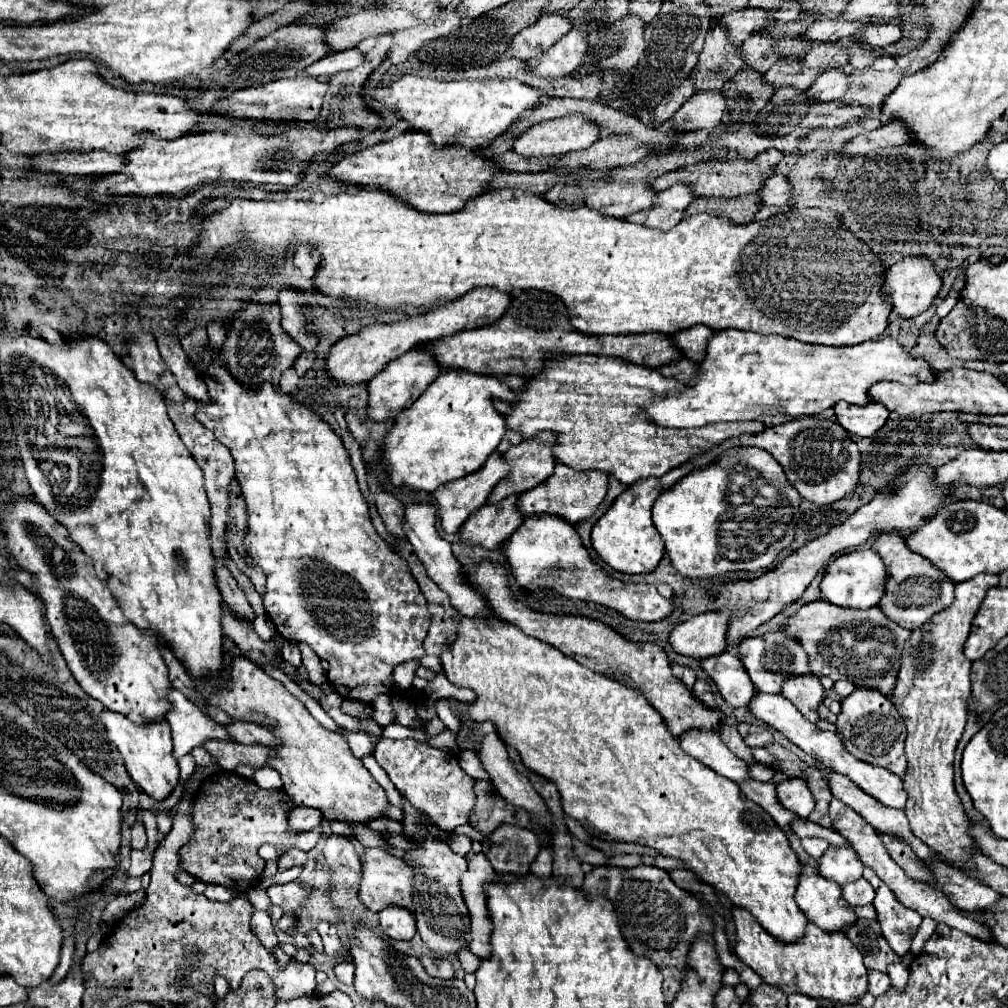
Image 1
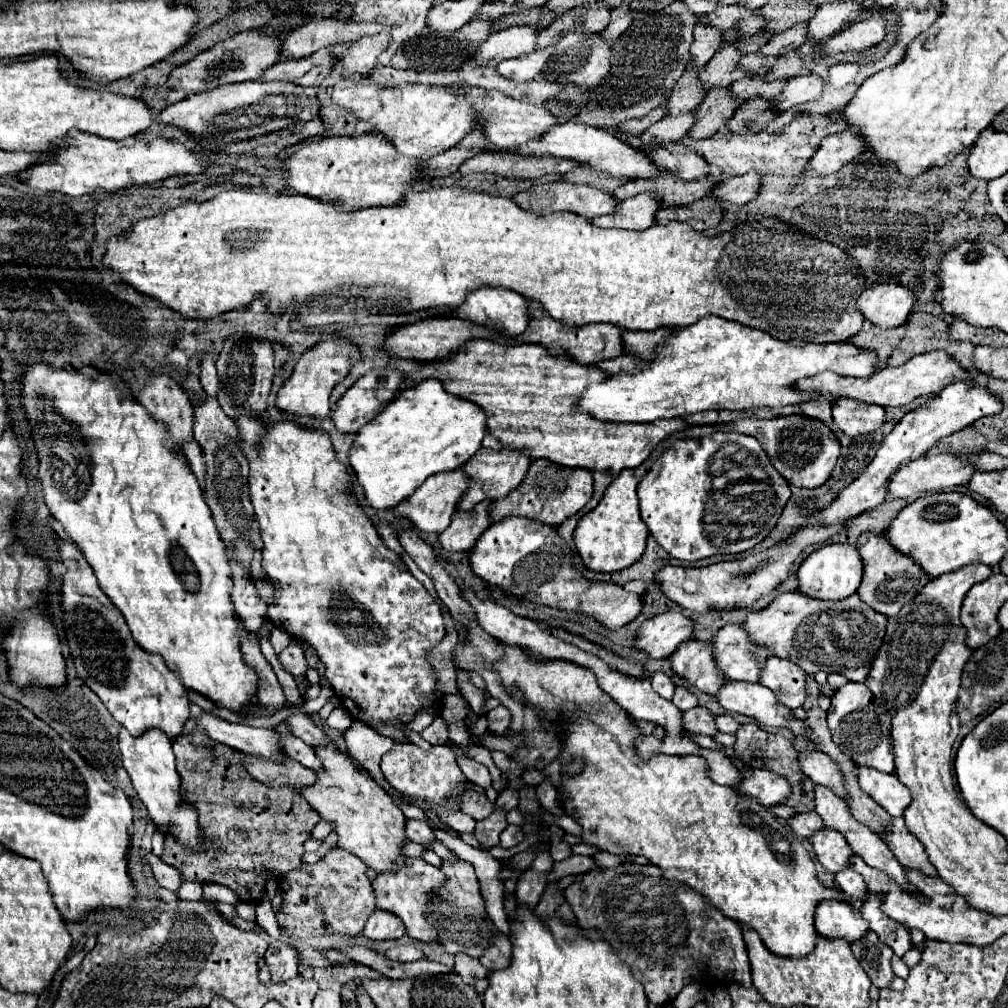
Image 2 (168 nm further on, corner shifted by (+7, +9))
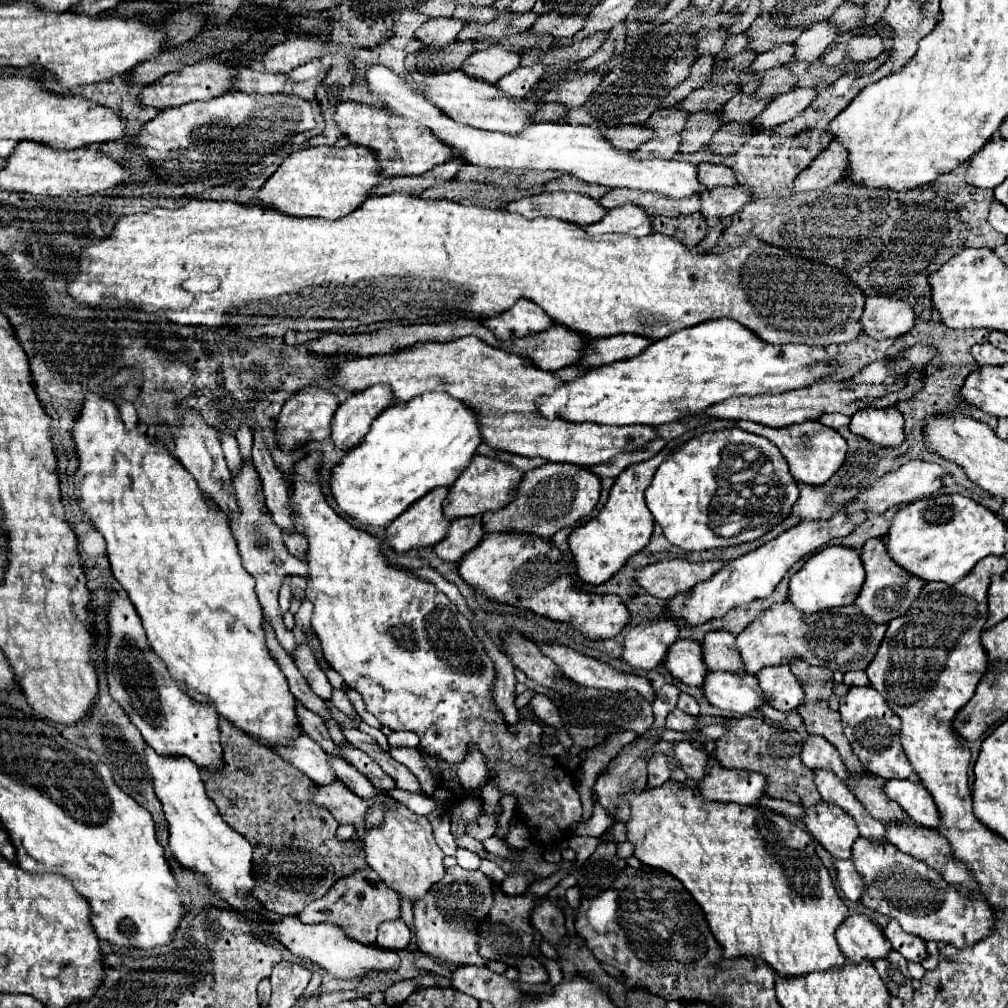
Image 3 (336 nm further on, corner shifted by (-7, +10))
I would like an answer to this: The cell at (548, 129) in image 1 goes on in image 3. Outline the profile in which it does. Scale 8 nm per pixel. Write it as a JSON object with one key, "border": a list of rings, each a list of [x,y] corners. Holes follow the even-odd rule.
{"border":[[[462,70],[426,76],[420,82],[420,90],[422,90],[422,94],[426,96],[428,102],[438,106],[444,114],[448,114],[452,120],[456,120],[460,124],[476,126],[476,128],[482,128],[482,130],[510,132],[510,134],[532,124],[530,112],[522,110],[518,100],[506,100],[496,86],[492,86],[488,82],[482,82],[482,80],[476,80],[468,74],[464,74]]]}

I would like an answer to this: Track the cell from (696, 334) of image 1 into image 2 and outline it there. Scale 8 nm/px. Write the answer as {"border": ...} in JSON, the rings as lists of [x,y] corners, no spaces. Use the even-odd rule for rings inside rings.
{"border":[[[656,329],[656,331],[628,331],[624,333],[624,349],[630,355],[638,355],[644,359],[652,359],[656,355],[658,343],[662,343],[666,337],[670,337],[674,329]]]}

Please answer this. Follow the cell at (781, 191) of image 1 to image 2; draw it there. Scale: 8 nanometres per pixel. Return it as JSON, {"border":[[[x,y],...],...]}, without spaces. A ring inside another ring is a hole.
{"border":[[[750,171],[746,175],[724,179],[712,191],[712,197],[724,203],[732,203],[732,205],[746,205],[752,199],[756,199],[756,191],[760,191],[760,175]]]}

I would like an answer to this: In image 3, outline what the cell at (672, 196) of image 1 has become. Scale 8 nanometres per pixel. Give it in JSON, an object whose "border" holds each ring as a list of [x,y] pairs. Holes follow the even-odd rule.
{"border":[[[624,204],[608,210],[600,222],[586,226],[586,230],[588,234],[626,234],[634,238],[652,234],[650,216],[634,204]]]}

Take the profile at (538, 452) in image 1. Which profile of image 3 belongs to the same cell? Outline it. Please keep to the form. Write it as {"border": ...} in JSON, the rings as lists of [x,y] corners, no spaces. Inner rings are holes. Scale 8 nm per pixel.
{"border":[[[474,456],[470,462],[470,468],[460,474],[458,482],[450,486],[450,492],[444,500],[444,516],[448,520],[462,518],[462,516],[478,516],[490,510],[500,510],[506,506],[512,498],[512,492],[518,488],[518,482],[522,480],[522,472],[516,470],[510,464],[504,464],[496,458],[486,456]]]}

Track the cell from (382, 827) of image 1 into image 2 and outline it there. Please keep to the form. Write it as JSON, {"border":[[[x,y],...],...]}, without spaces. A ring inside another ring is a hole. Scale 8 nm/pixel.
{"border":[[[408,819],[406,821],[406,837],[410,841],[416,841],[420,845],[428,845],[430,841],[434,841],[434,835],[432,835],[432,829],[428,823],[422,823],[422,821],[414,821],[414,819]]]}

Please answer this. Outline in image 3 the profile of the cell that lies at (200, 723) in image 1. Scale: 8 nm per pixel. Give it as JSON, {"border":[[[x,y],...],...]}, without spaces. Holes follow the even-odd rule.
{"border":[[[306,734],[296,738],[292,746],[274,746],[272,750],[302,770],[316,784],[330,784],[338,780],[330,766],[330,756]]]}

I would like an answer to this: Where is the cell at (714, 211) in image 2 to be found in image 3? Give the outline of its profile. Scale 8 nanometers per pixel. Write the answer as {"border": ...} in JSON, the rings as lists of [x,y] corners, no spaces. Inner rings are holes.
{"border":[[[698,212],[690,216],[682,216],[682,218],[656,216],[652,218],[652,226],[654,226],[654,232],[674,236],[688,248],[694,248],[706,236],[706,230],[708,230],[706,220]]]}

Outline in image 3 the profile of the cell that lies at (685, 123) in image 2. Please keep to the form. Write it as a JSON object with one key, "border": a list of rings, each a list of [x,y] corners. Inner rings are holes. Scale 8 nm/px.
{"border":[[[674,134],[670,138],[654,138],[642,144],[634,156],[636,158],[672,158],[678,152],[680,146],[680,134]]]}

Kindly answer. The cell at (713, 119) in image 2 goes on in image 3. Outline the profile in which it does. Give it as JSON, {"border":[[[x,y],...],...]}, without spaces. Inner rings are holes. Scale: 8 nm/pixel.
{"border":[[[700,112],[700,114],[692,114],[682,130],[682,142],[678,152],[682,154],[690,154],[690,152],[698,152],[700,148],[704,148],[712,134],[722,126],[722,118],[718,112]]]}

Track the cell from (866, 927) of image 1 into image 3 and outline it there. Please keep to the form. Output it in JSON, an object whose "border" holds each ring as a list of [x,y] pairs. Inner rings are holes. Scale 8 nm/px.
{"border":[[[892,950],[888,958],[876,960],[874,968],[878,970],[880,978],[884,980],[892,996],[898,996],[900,1000],[912,1000],[912,994],[914,994],[912,976],[906,968],[906,958],[902,958],[902,954]]]}

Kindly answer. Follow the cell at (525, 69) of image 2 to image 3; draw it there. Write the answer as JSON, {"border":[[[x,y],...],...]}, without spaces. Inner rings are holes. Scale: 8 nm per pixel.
{"border":[[[532,64],[526,68],[520,66],[506,74],[502,80],[498,80],[496,86],[506,94],[506,98],[524,98],[530,92],[530,88],[538,82],[542,72],[544,72],[542,64]]]}

